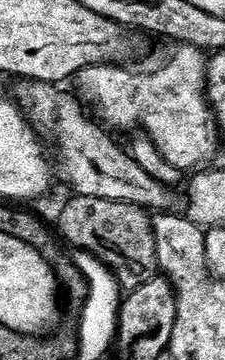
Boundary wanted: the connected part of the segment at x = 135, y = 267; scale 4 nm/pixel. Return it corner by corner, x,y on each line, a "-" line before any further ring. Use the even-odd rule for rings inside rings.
76,194
70,197
57,216
58,229
56,228
66,245
74,244
74,249
90,252
95,258
99,258
99,262
109,267
109,273
125,290
143,286
143,282
158,275
153,222
146,209
138,204
111,198
91,198

